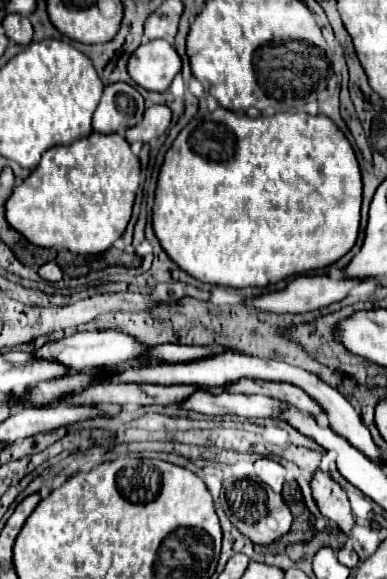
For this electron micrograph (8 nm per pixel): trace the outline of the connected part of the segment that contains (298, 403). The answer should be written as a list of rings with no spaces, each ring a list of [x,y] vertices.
[[[244,379],[238,381],[234,385],[228,387],[216,387],[216,389],[208,389],[212,393],[222,393],[222,391],[232,391],[232,393],[260,393],[260,395],[268,395],[274,397],[278,401],[284,401],[296,409],[300,409],[302,413],[308,415],[320,415],[324,413],[324,409],[320,407],[318,401],[314,401],[312,397],[308,397],[306,391],[302,391],[300,387],[292,385],[292,383],[272,383],[272,381],[254,381],[254,379]]]

